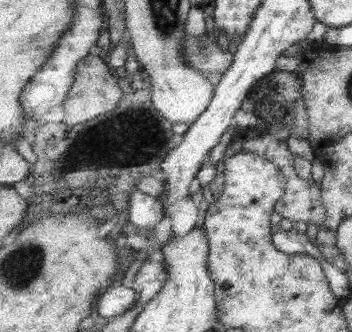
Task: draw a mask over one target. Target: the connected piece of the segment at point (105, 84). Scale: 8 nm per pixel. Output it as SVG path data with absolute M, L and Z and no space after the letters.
M86 55L84 59L77 64L77 72L73 80L73 84L69 88L69 92L63 102L64 117L62 122L66 126L74 126L74 124L82 124L90 118L94 118L99 114L104 114L118 105L120 100L120 88L116 86L118 78L112 78L106 64L98 56Z

